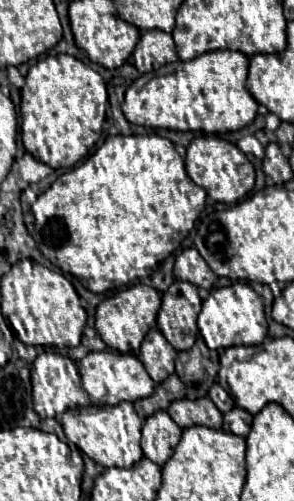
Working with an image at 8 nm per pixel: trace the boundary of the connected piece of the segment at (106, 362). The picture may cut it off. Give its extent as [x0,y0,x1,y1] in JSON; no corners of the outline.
[77,352,155,406]

